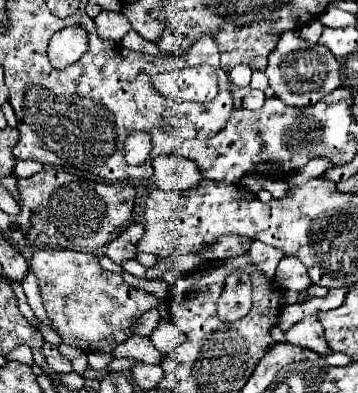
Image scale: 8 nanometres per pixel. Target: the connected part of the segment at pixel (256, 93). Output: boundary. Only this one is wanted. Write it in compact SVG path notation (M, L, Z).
M251 89L245 97L243 97L243 107L245 109L259 109L265 101L265 93L259 89Z

